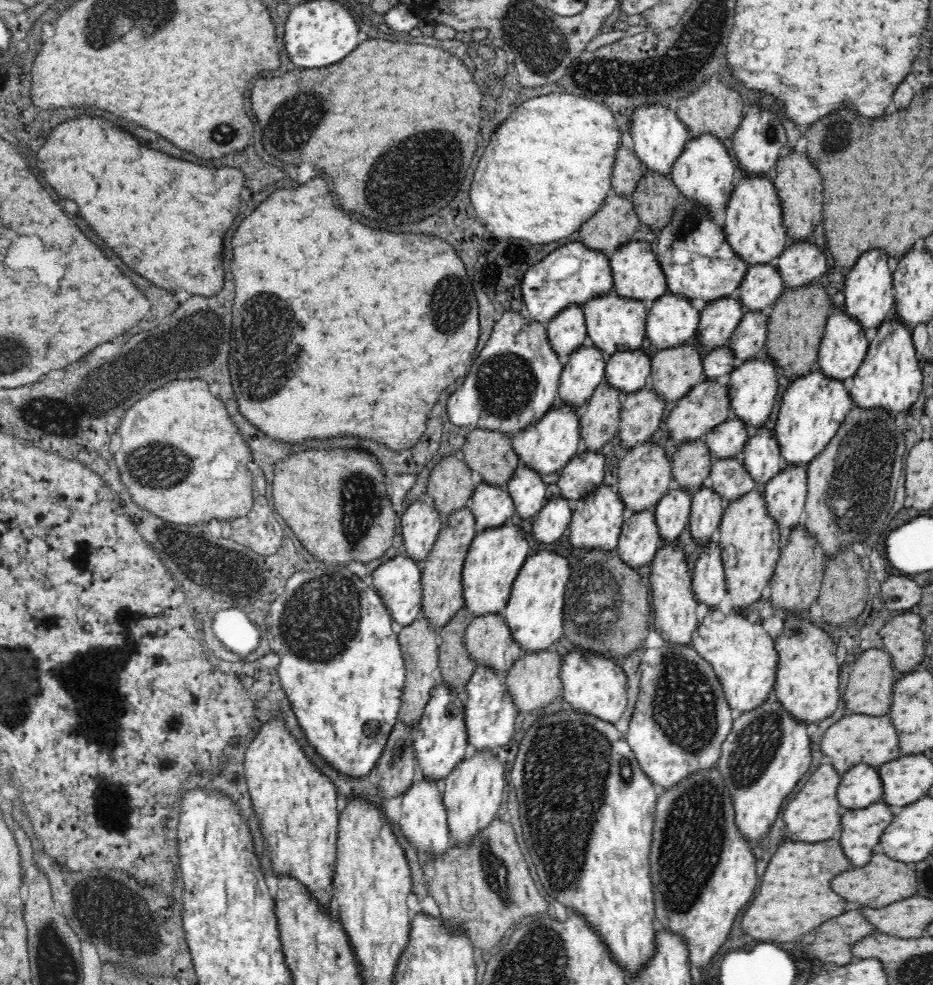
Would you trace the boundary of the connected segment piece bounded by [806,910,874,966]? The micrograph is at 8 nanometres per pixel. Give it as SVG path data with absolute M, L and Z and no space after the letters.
M848 910L842 916L828 920L816 930L812 942L808 942L806 946L806 954L840 966L850 964L854 960L852 946L872 932L872 924L868 924L860 910Z

